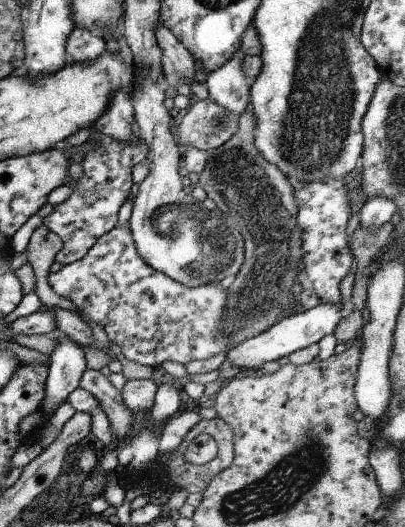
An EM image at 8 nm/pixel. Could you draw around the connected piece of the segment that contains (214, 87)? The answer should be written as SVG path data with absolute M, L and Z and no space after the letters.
M236 49L232 57L218 69L210 71L204 81L208 90L207 99L238 116L248 103L249 87L244 82L242 71L244 56L240 49Z

